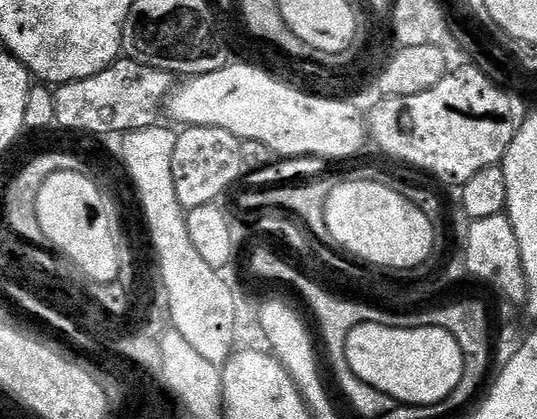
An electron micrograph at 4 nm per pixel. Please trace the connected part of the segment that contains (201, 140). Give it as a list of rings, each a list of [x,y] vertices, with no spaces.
[[[188,126],[177,135],[174,158],[172,159],[174,194],[178,194],[178,202],[185,210],[217,203],[221,199],[219,196],[227,188],[234,187],[239,176],[243,177],[245,175],[242,166],[242,146],[240,141],[237,136],[230,134],[230,130],[222,130],[214,126],[198,126],[197,128]]]

